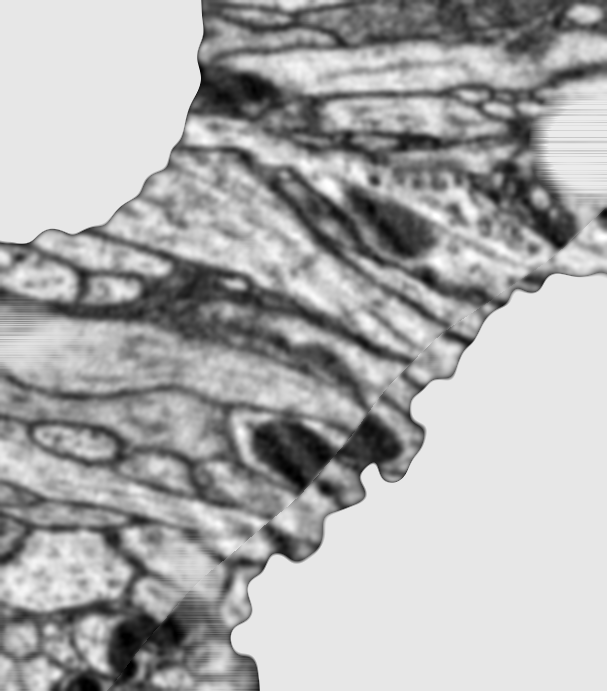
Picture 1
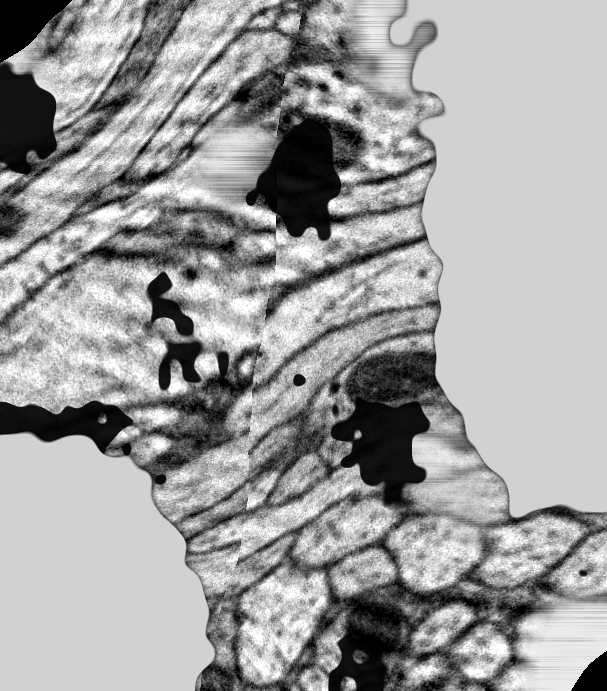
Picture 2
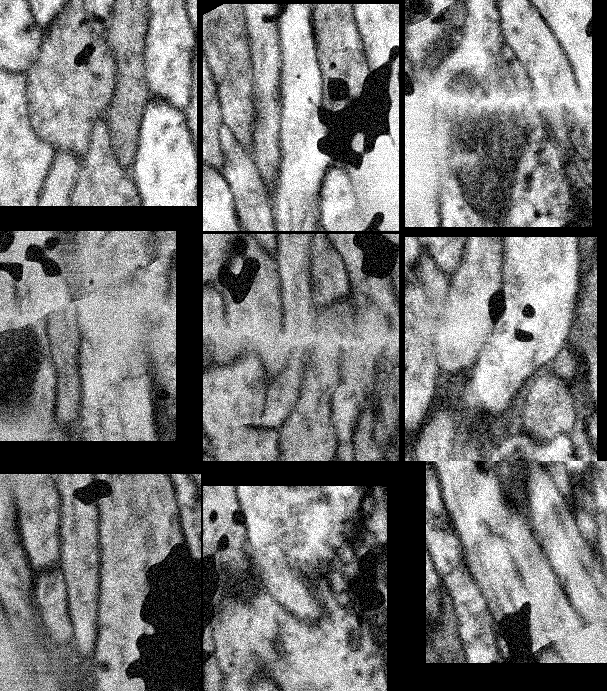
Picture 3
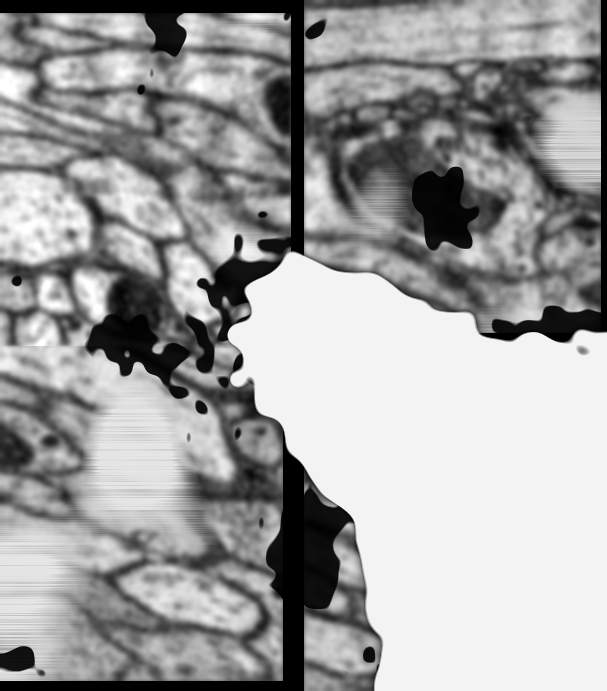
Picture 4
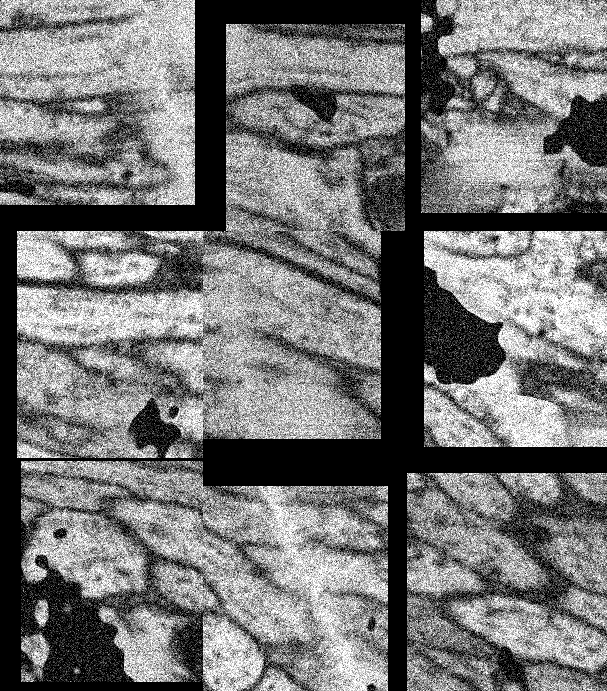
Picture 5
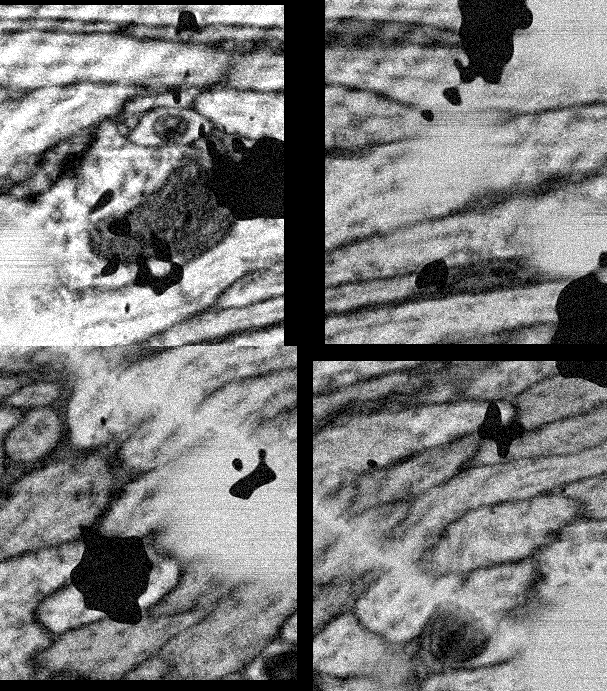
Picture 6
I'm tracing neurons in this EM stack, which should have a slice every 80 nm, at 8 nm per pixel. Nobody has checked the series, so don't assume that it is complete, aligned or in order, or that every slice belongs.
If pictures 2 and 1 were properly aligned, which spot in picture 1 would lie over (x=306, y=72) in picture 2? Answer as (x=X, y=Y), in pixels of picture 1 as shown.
(x=438, y=174)

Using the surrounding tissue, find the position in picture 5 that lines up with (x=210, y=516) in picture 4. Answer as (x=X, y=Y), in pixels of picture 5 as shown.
(x=562, y=555)

